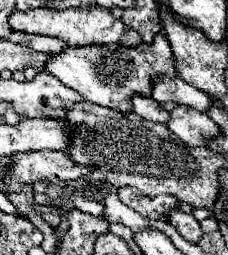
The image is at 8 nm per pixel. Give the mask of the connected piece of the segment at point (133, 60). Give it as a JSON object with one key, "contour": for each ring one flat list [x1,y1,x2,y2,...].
{"contour":[[162,31,156,33,154,43,150,45,140,43,138,47,122,47,122,45,68,47,66,51,48,61,46,71,58,77,70,89,78,91,86,101,110,107,120,113,132,111,134,95,150,97,156,77,166,77,166,79,178,77,174,55,170,53,170,43]]}

